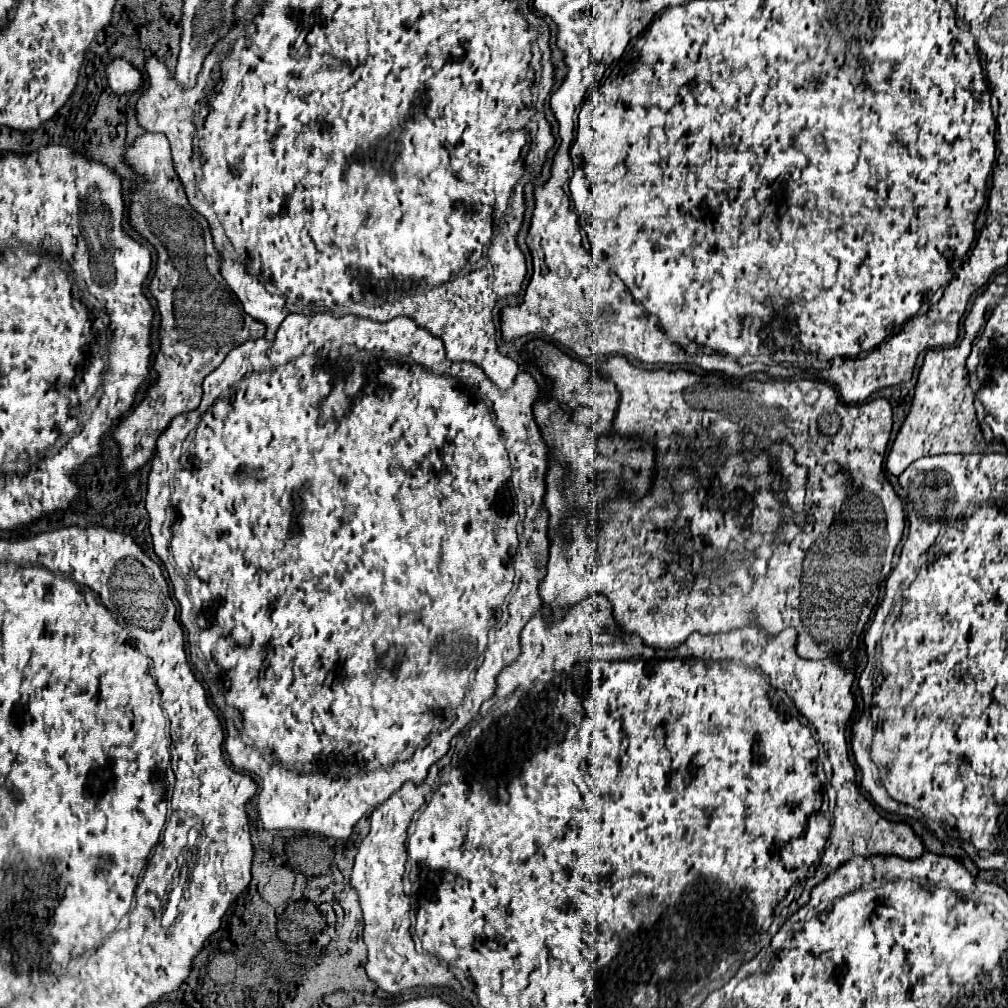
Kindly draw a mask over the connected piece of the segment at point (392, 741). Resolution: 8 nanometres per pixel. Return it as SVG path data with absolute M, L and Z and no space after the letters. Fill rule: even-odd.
M289 314L279 326L273 342L259 338L233 348L221 366L217 366L203 380L203 398L199 408L195 412L177 416L169 424L167 432L163 432L159 438L145 498L153 550L165 564L173 584L173 598L179 602L181 622L189 632L190 661L203 674L203 680L211 692L211 700L219 708L225 724L238 729L229 732L225 740L229 758L237 770L255 774L261 780L255 808L265 830L311 830L341 840L349 838L357 820L365 812L383 804L401 788L403 782L425 780L431 764L435 764L449 750L451 738L459 734L475 718L481 704L493 696L497 674L509 662L513 662L515 656L519 656L519 634L527 620L531 620L531 616L543 604L537 590L543 570L539 564L535 564L535 553L530 548L531 537L536 530L535 522L547 522L547 510L543 506L547 444L543 444L539 428L533 420L533 404L537 398L539 388L527 372L519 372L509 390L499 390L479 366L465 362L453 364L447 360L443 342L425 328L419 328L415 320L407 316L397 316L389 322L375 322L353 314L341 318L331 314ZM431 408L447 408L447 416L435 416ZM163 526L167 526L171 544L167 544Z

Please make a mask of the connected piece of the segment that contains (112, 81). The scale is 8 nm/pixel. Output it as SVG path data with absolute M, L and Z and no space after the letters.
M115 58L115 60L107 62L105 72L107 72L107 82L115 94L135 92L143 82L141 72L123 58Z

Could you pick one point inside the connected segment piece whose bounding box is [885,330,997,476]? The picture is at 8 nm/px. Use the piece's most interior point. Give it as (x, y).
(941, 420)

